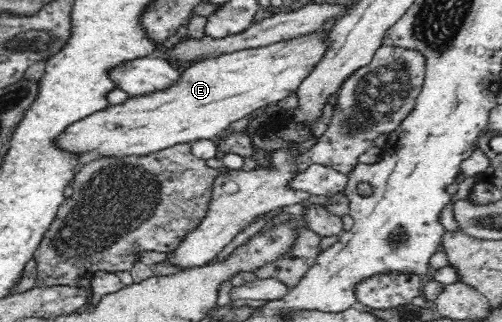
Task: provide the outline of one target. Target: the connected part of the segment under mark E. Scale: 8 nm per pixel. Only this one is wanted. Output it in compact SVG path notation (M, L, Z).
M318 29L310 35L302 35L288 41L274 42L264 47L243 49L194 62L179 73L180 79L174 82L172 87L158 93L148 93L146 97L130 96L130 99L120 105L110 104L108 109L92 113L82 121L76 121L60 133L60 137L56 137L56 148L72 152L76 156L96 153L99 158L143 157L177 144L188 144L201 139L212 140L235 121L297 93L302 81L322 59L328 42L329 33L323 33L322 36L322 29Z

